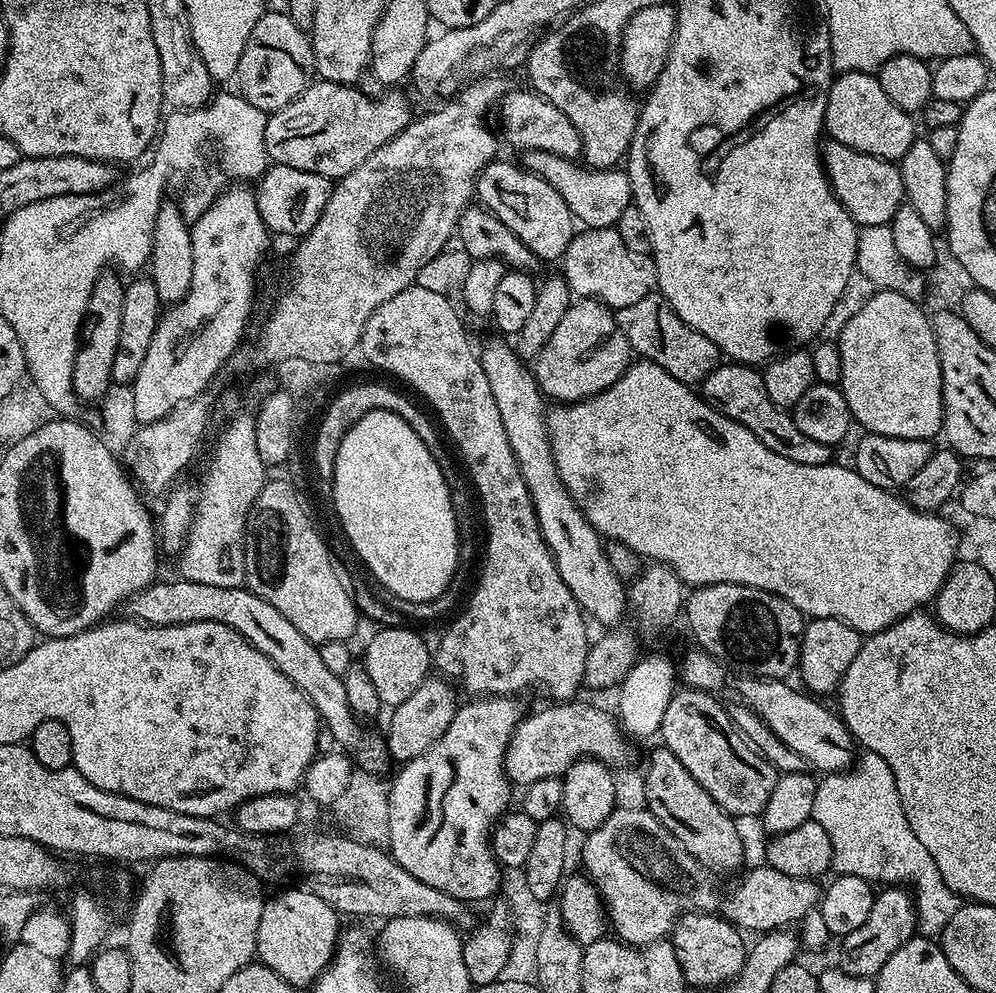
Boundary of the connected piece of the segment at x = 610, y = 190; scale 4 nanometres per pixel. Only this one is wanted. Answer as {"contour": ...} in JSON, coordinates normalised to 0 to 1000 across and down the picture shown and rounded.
{"contour":[[[530,151],[525,154],[525,157],[525,168],[532,173],[537,173],[540,179],[552,183],[552,187],[556,187],[556,191],[564,195],[564,203],[572,207],[575,219],[587,231],[617,228],[620,220],[624,220],[624,211],[629,211],[636,204],[635,188],[631,182],[630,172],[587,167],[577,160],[557,157],[552,153]]]}

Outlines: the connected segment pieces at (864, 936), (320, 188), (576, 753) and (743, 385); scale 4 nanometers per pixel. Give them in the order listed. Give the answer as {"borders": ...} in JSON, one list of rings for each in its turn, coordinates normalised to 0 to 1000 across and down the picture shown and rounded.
{"borders":[[[[892,892],[879,899],[879,906],[872,923],[861,936],[842,948],[843,978],[853,983],[879,984],[884,974],[902,957],[904,951],[915,947],[921,938],[918,907],[911,897],[902,892]]],[[[274,164],[269,172],[260,178],[255,189],[259,216],[263,216],[263,224],[268,228],[270,235],[282,234],[285,238],[304,240],[319,224],[323,211],[327,211],[333,187],[334,182],[323,175],[295,171],[295,167]]],[[[555,708],[555,713],[546,713],[535,721],[527,720],[519,729],[506,760],[506,774],[515,791],[529,792],[549,781],[565,782],[570,772],[587,763],[611,771],[622,769],[630,763],[631,749],[619,722],[594,709],[578,708]]],[[[742,365],[724,366],[723,370],[718,371],[705,384],[706,391],[705,401],[713,410],[749,429],[749,433],[753,433],[753,437],[757,437],[757,441],[761,441],[765,449],[777,453],[777,457],[785,457],[785,461],[793,461],[793,465],[801,465],[805,469],[830,467],[836,462],[836,448],[817,445],[817,441],[805,437],[805,433],[801,433],[801,429],[795,424],[794,414],[773,405],[773,397],[769,397],[767,376],[756,368]]]]}

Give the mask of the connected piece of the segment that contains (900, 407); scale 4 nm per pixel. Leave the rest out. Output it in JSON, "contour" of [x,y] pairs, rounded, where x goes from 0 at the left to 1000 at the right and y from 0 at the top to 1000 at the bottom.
{"contour":[[[881,293],[872,297],[868,306],[855,320],[849,329],[841,337],[841,349],[844,356],[844,381],[842,390],[845,392],[849,405],[855,414],[855,422],[860,428],[867,430],[868,436],[878,439],[893,439],[894,441],[914,441],[915,443],[934,443],[939,444],[945,438],[948,430],[948,394],[946,393],[946,373],[944,372],[944,362],[942,352],[938,344],[938,336],[933,319],[928,318],[928,314],[923,305],[914,300],[908,299],[902,294]]]}

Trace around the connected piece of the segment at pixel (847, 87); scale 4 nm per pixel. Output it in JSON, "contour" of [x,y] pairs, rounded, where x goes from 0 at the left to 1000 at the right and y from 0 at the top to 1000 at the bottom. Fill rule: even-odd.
{"contour":[[[845,73],[836,80],[831,92],[827,133],[845,147],[855,148],[865,156],[902,163],[922,139],[920,125],[886,91],[883,80],[869,73]],[[833,135],[833,136],[832,136]]]}

